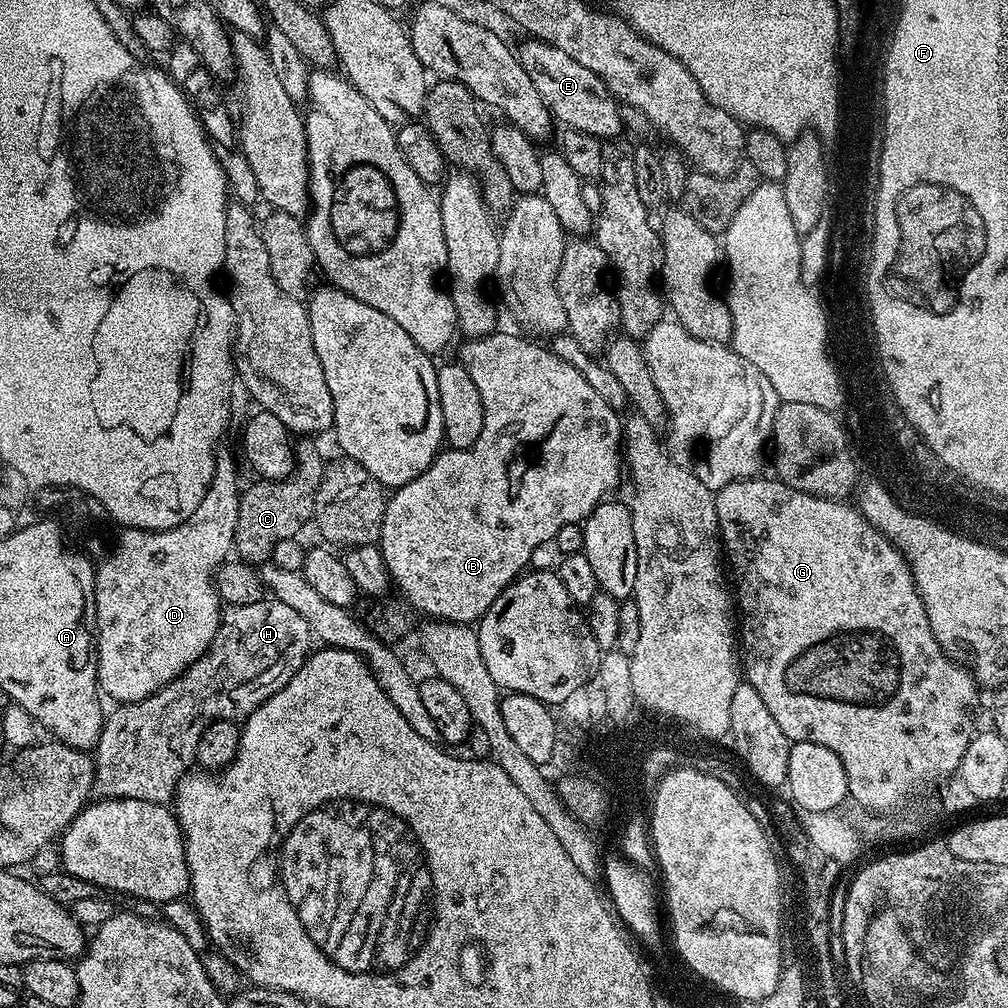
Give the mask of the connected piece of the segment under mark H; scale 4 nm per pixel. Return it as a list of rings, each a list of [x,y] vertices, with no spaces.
[[[275,598],[250,602],[250,606],[225,607],[210,646],[177,680],[172,680],[137,704],[117,707],[117,712],[107,717],[104,730],[100,733],[100,743],[94,752],[95,787],[101,792],[99,795],[114,800],[145,800],[151,804],[167,805],[175,797],[180,779],[189,775],[196,764],[198,742],[202,742],[205,730],[219,720],[247,720],[252,713],[248,708],[248,684],[256,682],[276,666],[282,666],[282,672],[286,670],[282,680],[290,682],[290,678],[294,678],[294,670],[299,670],[308,659],[308,643],[313,643],[313,640],[306,619]]]

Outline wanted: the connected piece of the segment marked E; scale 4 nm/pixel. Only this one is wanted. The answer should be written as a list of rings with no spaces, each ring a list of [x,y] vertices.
[[[524,38],[518,47],[518,55],[522,70],[526,70],[526,74],[530,74],[530,82],[534,82],[534,90],[542,94],[542,102],[546,102],[559,123],[561,120],[564,126],[577,128],[591,136],[619,137],[616,135],[622,132],[621,109],[594,70],[586,70],[586,66],[570,58],[570,54],[558,50],[558,46],[550,46],[546,41],[535,38]]]

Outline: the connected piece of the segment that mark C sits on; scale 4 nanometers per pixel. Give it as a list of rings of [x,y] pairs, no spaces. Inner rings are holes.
[[[312,442],[297,445],[294,455],[296,464],[285,480],[257,481],[240,493],[238,526],[234,541],[239,559],[245,563],[260,565],[271,559],[278,542],[296,538],[298,533],[315,517],[317,488],[324,477],[325,461]]]

